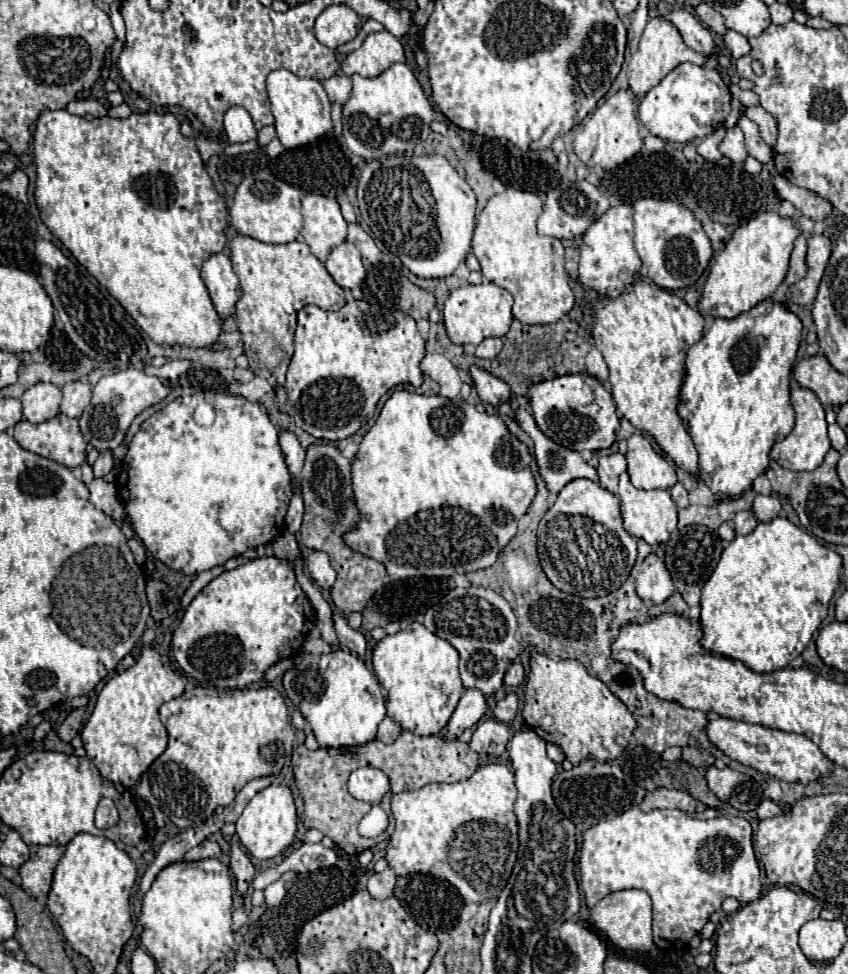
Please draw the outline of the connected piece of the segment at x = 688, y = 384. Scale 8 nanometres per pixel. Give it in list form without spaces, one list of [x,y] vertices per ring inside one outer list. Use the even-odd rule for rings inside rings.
[[[765,299],[753,309],[733,317],[717,317],[711,329],[687,351],[687,373],[681,389],[679,415],[687,421],[689,435],[699,453],[701,481],[721,497],[739,497],[753,485],[753,479],[767,471],[769,451],[777,439],[793,429],[793,407],[789,399],[791,369],[801,343],[803,325],[783,303]]]

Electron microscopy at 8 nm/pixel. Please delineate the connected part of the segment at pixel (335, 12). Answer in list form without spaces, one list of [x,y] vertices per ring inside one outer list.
[[[331,5],[317,17],[315,35],[325,47],[337,49],[339,45],[353,41],[361,25],[361,17],[347,5]]]

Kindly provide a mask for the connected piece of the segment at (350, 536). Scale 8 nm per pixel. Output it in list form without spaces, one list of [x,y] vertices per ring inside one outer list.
[[[405,389],[393,391],[393,395],[385,401],[375,425],[367,431],[367,435],[363,437],[359,451],[355,455],[355,461],[351,463],[351,485],[353,485],[353,497],[355,497],[355,505],[359,509],[361,521],[359,525],[347,533],[343,537],[345,545],[349,545],[349,549],[371,557],[379,563],[385,565],[387,575],[391,579],[409,579],[409,577],[445,577],[455,573],[469,573],[469,571],[479,571],[485,567],[491,567],[499,555],[499,551],[509,543],[509,539],[515,535],[517,531],[517,523],[519,519],[525,515],[527,507],[531,505],[537,487],[535,487],[535,479],[531,473],[531,455],[527,451],[527,447],[509,433],[509,429],[505,427],[505,423],[501,421],[499,415],[489,415],[489,413],[481,413],[475,407],[469,407],[465,403],[453,403],[449,399],[441,399],[439,395],[417,395],[417,393],[409,393]]]

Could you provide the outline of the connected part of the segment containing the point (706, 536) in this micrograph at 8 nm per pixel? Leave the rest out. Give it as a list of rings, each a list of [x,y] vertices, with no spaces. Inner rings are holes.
[[[687,525],[679,529],[665,545],[665,565],[673,577],[673,583],[677,591],[683,595],[685,603],[689,607],[699,605],[699,593],[705,585],[705,581],[711,577],[713,569],[717,567],[717,561],[721,557],[721,541],[715,531],[711,531],[705,525]]]

